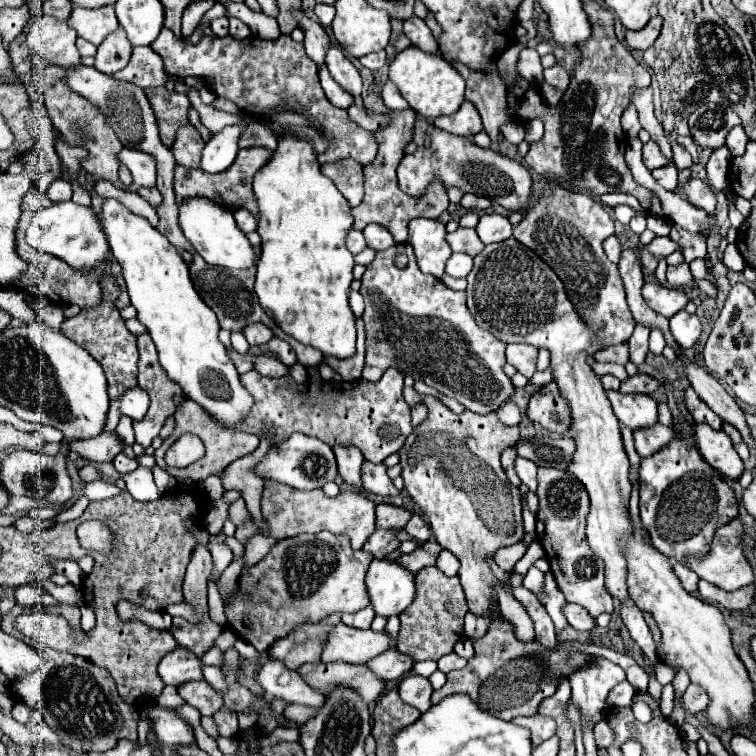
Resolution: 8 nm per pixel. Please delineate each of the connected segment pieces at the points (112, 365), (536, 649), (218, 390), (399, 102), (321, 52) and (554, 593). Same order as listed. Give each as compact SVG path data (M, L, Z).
M106 276L102 282L104 290L104 302L92 310L82 310L74 318L66 318L62 322L62 332L70 338L76 340L78 346L86 348L102 366L106 378L108 378L108 394L110 398L118 398L124 390L136 386L136 362L138 362L138 348L136 348L136 336L126 330L124 320L114 306L114 300L118 298L118 284L114 278Z
M494 620L490 622L488 626L488 632L482 636L482 638L472 638L472 644L474 644L474 658L468 660L466 668L462 670L454 670L448 674L448 680L446 684L436 690L432 694L432 704L438 704L440 700L444 700L446 696L452 696L452 694L468 694L478 706L480 710L484 712L490 712L494 714L496 718L500 720L512 720L516 716L532 716L536 714L540 702L548 696L552 696L556 692L556 684L558 684L558 678L560 676L568 676L574 668L578 666L584 666L588 656L586 654L578 654L574 650L568 650L562 646L564 640L578 640L578 642L588 642L590 640L590 634L588 632L578 632L574 628L566 628L560 636L558 636L558 646L556 650L542 650L542 646L538 642L532 642L532 644L522 644L514 638L514 626L506 620Z
M106 198L98 218L108 238L110 252L122 268L132 306L138 310L138 320L146 326L156 344L162 368L180 384L186 398L204 406L222 426L240 422L254 400L240 386L236 368L224 344L218 340L218 318L194 290L188 264L164 234L154 230L146 218L132 214L122 202Z
M388 80L384 90L382 90L382 98L384 98L384 104L390 108L390 110L408 110L408 102L404 98L400 98L396 86Z
M292 10L292 16L298 20L298 28L302 28L302 32L304 32L306 54L316 64L324 64L324 56L328 50L328 36L326 36L324 28L318 22L310 20L304 10Z
M552 572L546 574L544 592L546 592L546 596L544 596L542 604L546 606L546 610L548 610L548 614L550 614L552 622L554 622L556 634L560 634L560 630L564 630L564 626L570 626L570 624L568 624L564 612L562 612L562 608L564 608L564 604L566 604L566 598L564 598L564 594L560 594L560 590L558 590L558 586L556 586L556 580L554 580Z

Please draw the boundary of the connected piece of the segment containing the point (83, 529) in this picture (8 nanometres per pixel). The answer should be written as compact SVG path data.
M96 520L80 524L77 528L77 536L84 547L98 550L102 554L106 554L108 548L112 546L112 532L102 522Z

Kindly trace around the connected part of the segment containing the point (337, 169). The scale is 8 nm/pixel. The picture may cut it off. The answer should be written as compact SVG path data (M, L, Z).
M342 160L336 164L324 164L322 172L334 182L340 194L348 200L350 206L358 206L364 196L362 188L362 166L354 160Z

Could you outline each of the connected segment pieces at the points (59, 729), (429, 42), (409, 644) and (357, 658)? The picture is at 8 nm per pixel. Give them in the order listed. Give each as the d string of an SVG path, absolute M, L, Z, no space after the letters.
M44 644L36 646L44 664L30 676L16 680L12 692L24 700L30 708L40 710L46 724L58 734L60 744L72 752L106 752L112 750L120 740L136 740L138 732L138 708L128 706L116 692L112 676L68 652L52 650Z
M412 16L404 22L404 34L408 36L408 40L412 42L412 46L428 52L428 54L436 54L438 52L438 42L434 40L430 28L426 26L426 22L418 16Z
M428 566L416 572L416 596L414 602L400 614L398 650L418 660L438 660L450 654L454 644L464 638L464 616L468 612L466 598L458 576L448 578L436 566Z
M340 622L332 628L328 642L324 642L322 660L366 664L370 658L382 654L388 648L390 648L390 638L386 636L386 632L358 630Z

